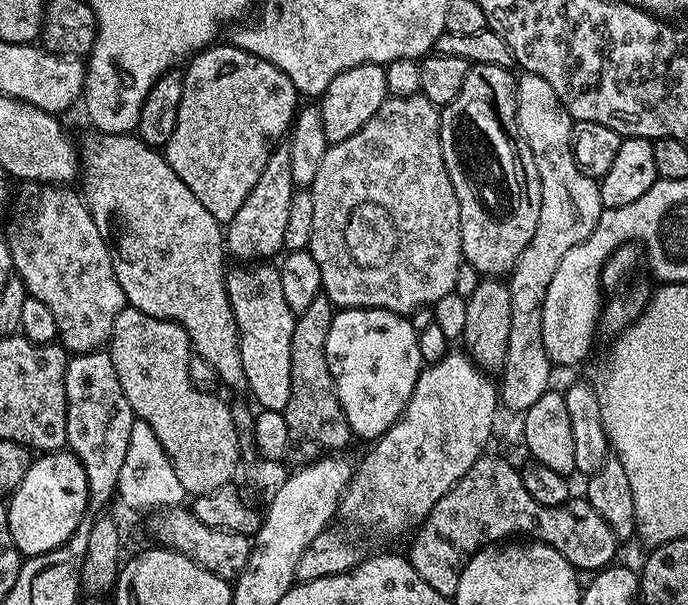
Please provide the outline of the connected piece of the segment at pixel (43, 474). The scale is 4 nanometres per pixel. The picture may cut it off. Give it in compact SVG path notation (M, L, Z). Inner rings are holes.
M70 450L37 455L28 465L26 478L12 491L6 507L10 538L14 538L21 557L46 554L62 546L88 512L86 470L82 470L82 462Z

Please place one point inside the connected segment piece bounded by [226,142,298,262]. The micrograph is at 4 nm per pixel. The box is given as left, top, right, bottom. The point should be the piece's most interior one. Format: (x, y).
(255, 234)

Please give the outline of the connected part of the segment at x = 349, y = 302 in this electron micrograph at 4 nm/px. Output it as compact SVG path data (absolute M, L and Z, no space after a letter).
M389 95L382 102L378 114L358 130L358 134L350 134L342 142L331 145L326 150L326 158L322 158L322 167L310 186L314 198L314 230L310 230L310 242L307 251L312 253L314 262L318 262L318 270L322 270L322 292L332 301L337 309L342 308L385 308L391 312L412 314L415 308L426 309L438 302L443 295L456 290L458 270L462 263L462 234L460 233L460 215L458 214L458 198L454 194L454 186L450 182L450 174L446 174L446 162L442 154L440 141L440 108L431 104L425 96Z

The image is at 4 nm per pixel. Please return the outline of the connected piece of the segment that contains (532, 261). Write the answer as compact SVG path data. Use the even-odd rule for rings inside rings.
M531 74L521 77L516 80L516 121L520 137L526 142L534 158L534 166L538 166L542 206L534 238L530 238L526 250L522 250L516 267L506 280L510 290L510 342L506 346L506 362L499 373L501 381L499 380L498 400L503 407L505 404L506 407L513 408L516 414L523 414L527 408L534 406L534 402L538 402L538 398L542 398L542 394L549 391L551 385L548 383L552 380L554 365L548 359L546 346L542 346L542 302L546 298L546 289L550 287L550 278L554 278L554 270L558 270L562 257L571 248L590 238L602 211L599 183L580 169L572 153L572 115L566 110L558 94L554 94L554 86L550 86L546 78Z

